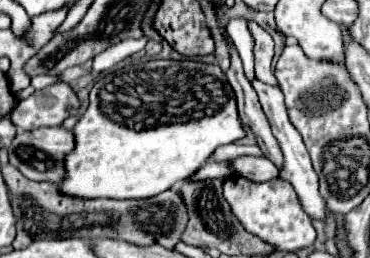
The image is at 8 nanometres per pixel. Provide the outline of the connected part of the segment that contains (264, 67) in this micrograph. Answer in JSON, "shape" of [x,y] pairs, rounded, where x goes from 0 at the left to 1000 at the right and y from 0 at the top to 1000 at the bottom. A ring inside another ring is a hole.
{"shape":[[[673,89],[673,120],[689,151],[689,182],[684,182],[684,213],[689,213],[689,298],[722,329],[749,337],[749,306],[738,291],[732,260],[732,229],[738,229],[738,151],[722,120],[711,120],[695,89]]]}

